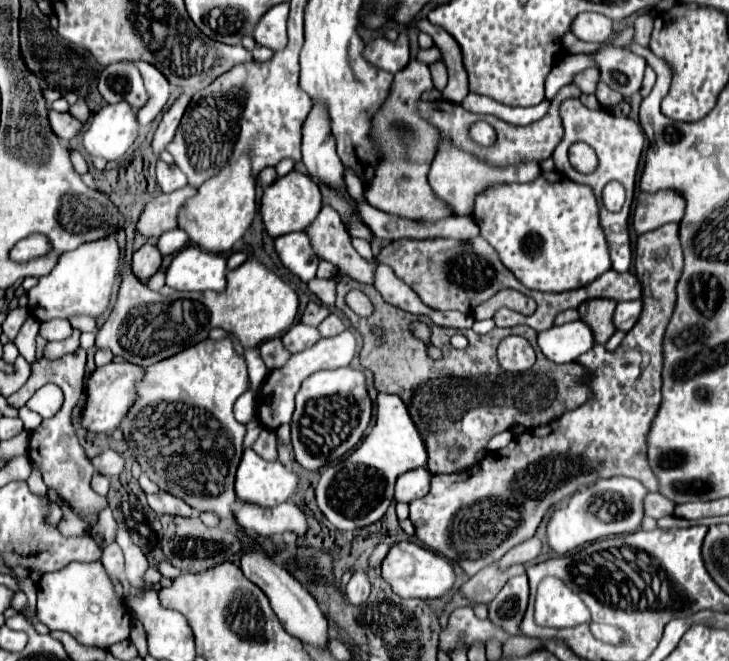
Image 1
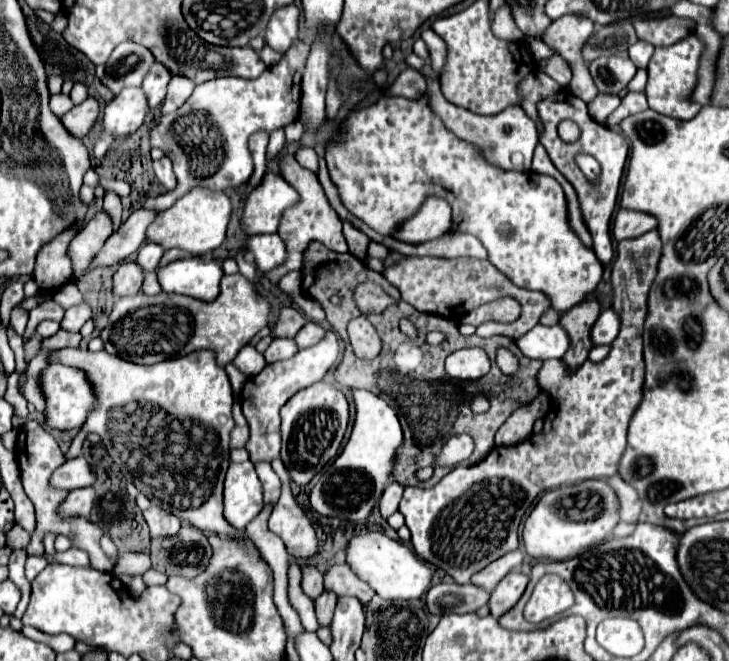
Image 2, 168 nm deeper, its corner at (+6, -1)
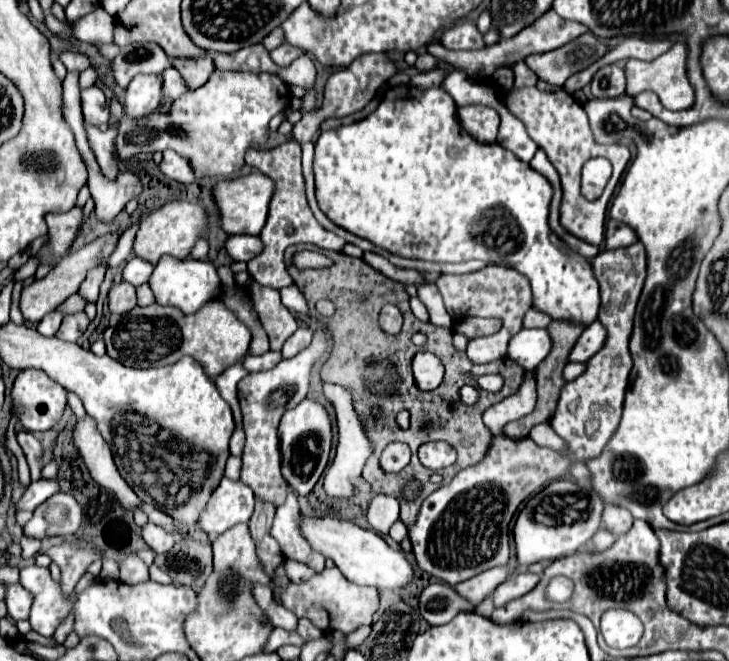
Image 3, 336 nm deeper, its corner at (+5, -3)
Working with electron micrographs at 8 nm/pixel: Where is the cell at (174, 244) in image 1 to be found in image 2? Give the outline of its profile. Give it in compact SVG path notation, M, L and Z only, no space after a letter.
M146 243L144 247L140 247L136 261L144 267L144 271L154 271L158 267L158 261L164 255L164 247L158 243Z

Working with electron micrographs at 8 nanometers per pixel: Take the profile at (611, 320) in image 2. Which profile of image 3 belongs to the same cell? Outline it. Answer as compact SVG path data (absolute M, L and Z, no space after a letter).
M595 321L581 333L581 341L577 341L569 353L569 361L585 363L589 357L593 357L601 349L603 343L605 343L605 329L601 327L599 321Z

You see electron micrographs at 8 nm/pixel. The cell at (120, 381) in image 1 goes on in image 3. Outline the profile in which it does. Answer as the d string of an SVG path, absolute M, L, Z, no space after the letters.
M23 369L15 377L15 383L11 389L11 415L17 417L17 421L25 427L25 431L33 433L33 431L51 429L59 421L65 405L67 405L67 393L63 385L49 379L47 373L39 369Z

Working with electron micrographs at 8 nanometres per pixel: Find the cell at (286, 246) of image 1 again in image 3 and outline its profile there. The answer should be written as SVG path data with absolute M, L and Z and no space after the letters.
M231 235L225 241L225 249L233 261L249 261L261 251L261 239L253 235Z

